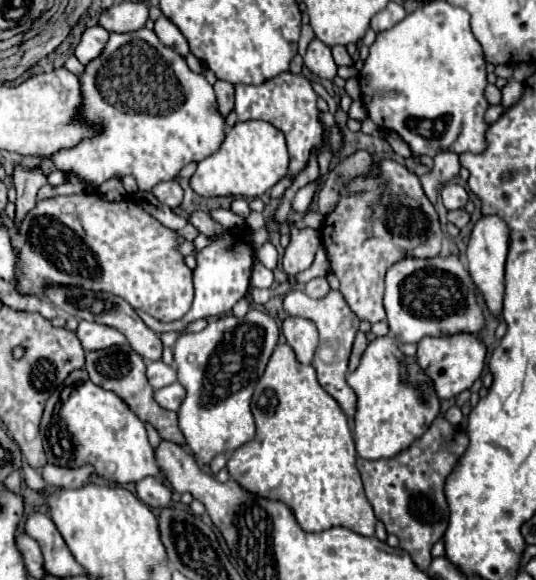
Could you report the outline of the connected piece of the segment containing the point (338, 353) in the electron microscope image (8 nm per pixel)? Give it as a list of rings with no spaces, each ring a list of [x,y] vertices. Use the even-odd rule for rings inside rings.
[[[292,289],[284,295],[284,309],[288,311],[288,315],[306,317],[306,319],[316,323],[316,327],[320,331],[320,345],[314,353],[312,367],[318,373],[318,383],[340,403],[342,411],[352,419],[354,411],[356,411],[356,393],[346,383],[346,373],[348,373],[348,357],[350,357],[352,341],[354,341],[354,335],[358,331],[360,319],[352,313],[352,309],[348,307],[348,303],[342,297],[342,293],[334,291],[334,289],[330,289],[330,293],[322,299],[312,299],[304,291]]]

